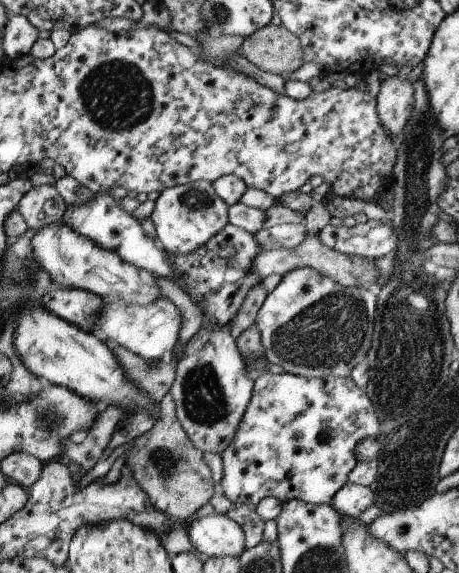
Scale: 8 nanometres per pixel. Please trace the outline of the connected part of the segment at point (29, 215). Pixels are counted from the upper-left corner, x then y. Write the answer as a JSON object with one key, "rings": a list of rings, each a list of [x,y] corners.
{"rings":[[[52,184],[32,187],[17,202],[16,210],[29,229],[41,229],[50,223],[59,222],[66,210],[63,199]]]}

